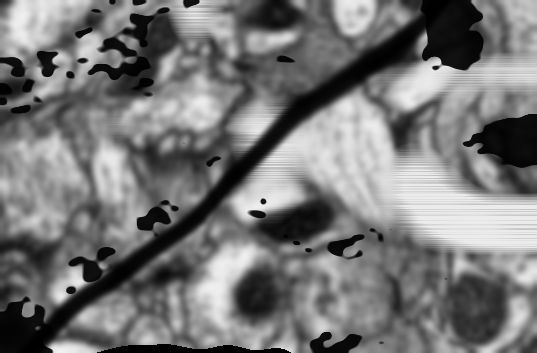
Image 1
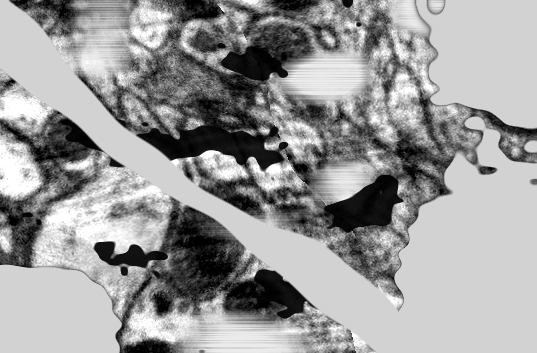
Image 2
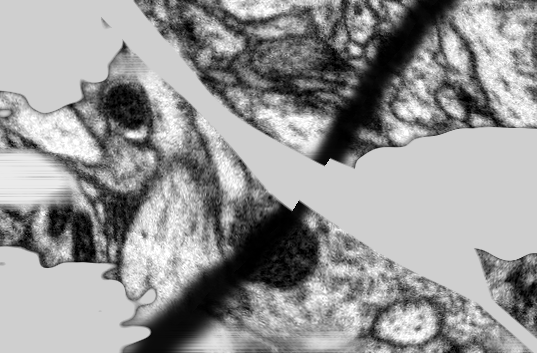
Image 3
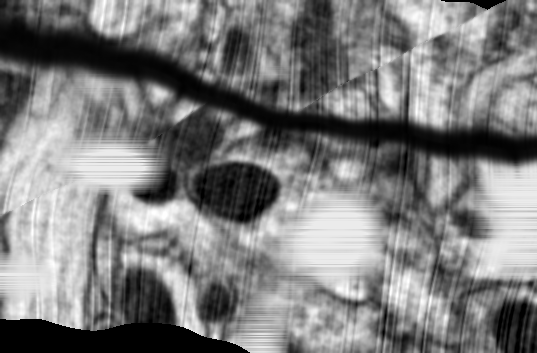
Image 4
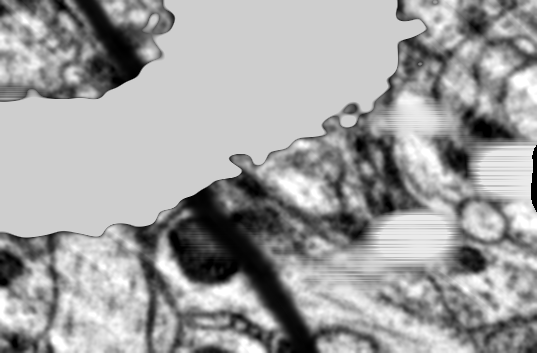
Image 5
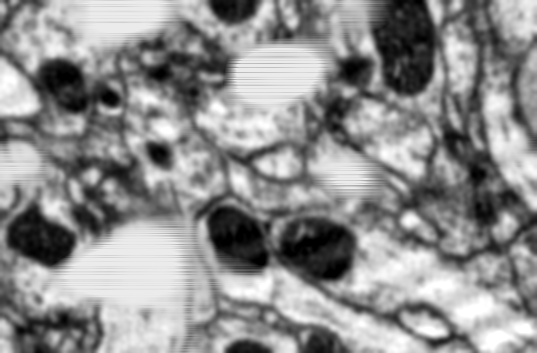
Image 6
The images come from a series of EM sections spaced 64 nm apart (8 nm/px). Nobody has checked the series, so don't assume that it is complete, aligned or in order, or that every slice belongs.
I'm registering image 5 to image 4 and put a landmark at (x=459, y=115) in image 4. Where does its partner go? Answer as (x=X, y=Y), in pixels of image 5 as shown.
(x=444, y=99)

